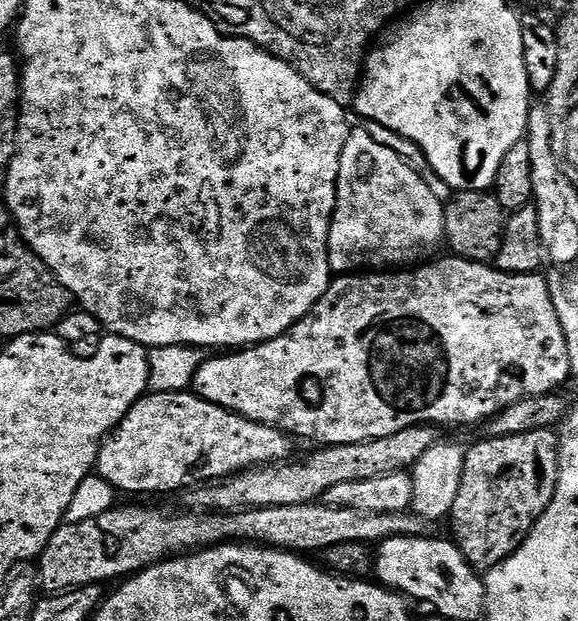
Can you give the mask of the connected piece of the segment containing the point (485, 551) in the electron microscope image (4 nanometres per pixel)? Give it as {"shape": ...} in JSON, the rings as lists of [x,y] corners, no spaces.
{"shape":[[[539,429],[522,435],[488,437],[464,454],[464,469],[450,514],[451,540],[477,571],[493,569],[516,550],[528,530],[536,524],[546,504],[546,489],[540,482],[540,461],[536,457],[556,457],[558,437],[552,429]]]}

